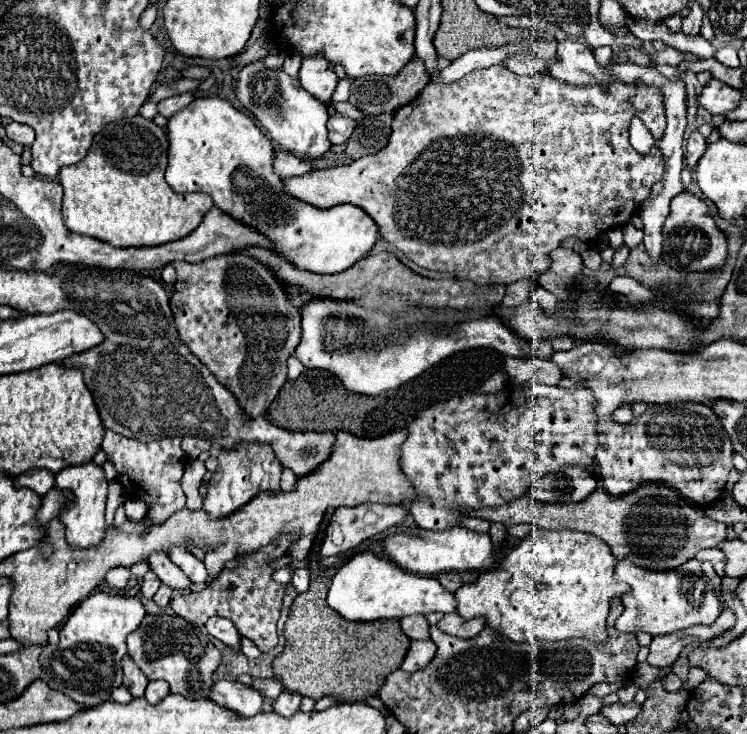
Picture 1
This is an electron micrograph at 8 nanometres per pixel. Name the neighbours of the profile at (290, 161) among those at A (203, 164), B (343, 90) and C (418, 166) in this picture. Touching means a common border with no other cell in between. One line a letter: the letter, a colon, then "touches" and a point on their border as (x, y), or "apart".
A: touches (272, 166)
B: apart
C: touches (296, 175)

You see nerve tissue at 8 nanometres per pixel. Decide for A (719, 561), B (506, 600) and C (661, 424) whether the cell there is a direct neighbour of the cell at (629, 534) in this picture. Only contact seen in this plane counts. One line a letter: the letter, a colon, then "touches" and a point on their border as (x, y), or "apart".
A: touches (705, 548)
B: touches (585, 533)
C: touches (647, 484)

